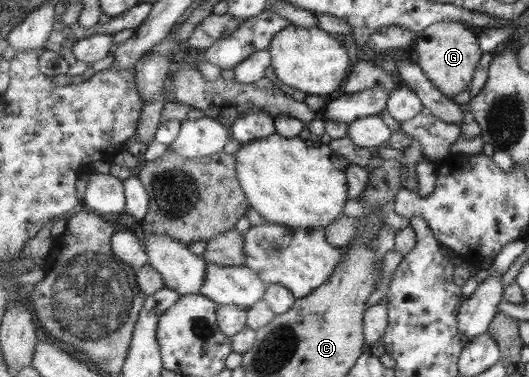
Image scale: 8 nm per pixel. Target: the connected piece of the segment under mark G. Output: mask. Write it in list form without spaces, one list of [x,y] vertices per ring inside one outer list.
[[[445,19],[425,28],[416,37],[416,52],[418,53],[417,63],[427,78],[449,99],[454,99],[454,96],[469,87],[474,80],[479,61],[484,55],[477,34],[473,34],[471,30],[465,30],[463,22],[456,19]]]

